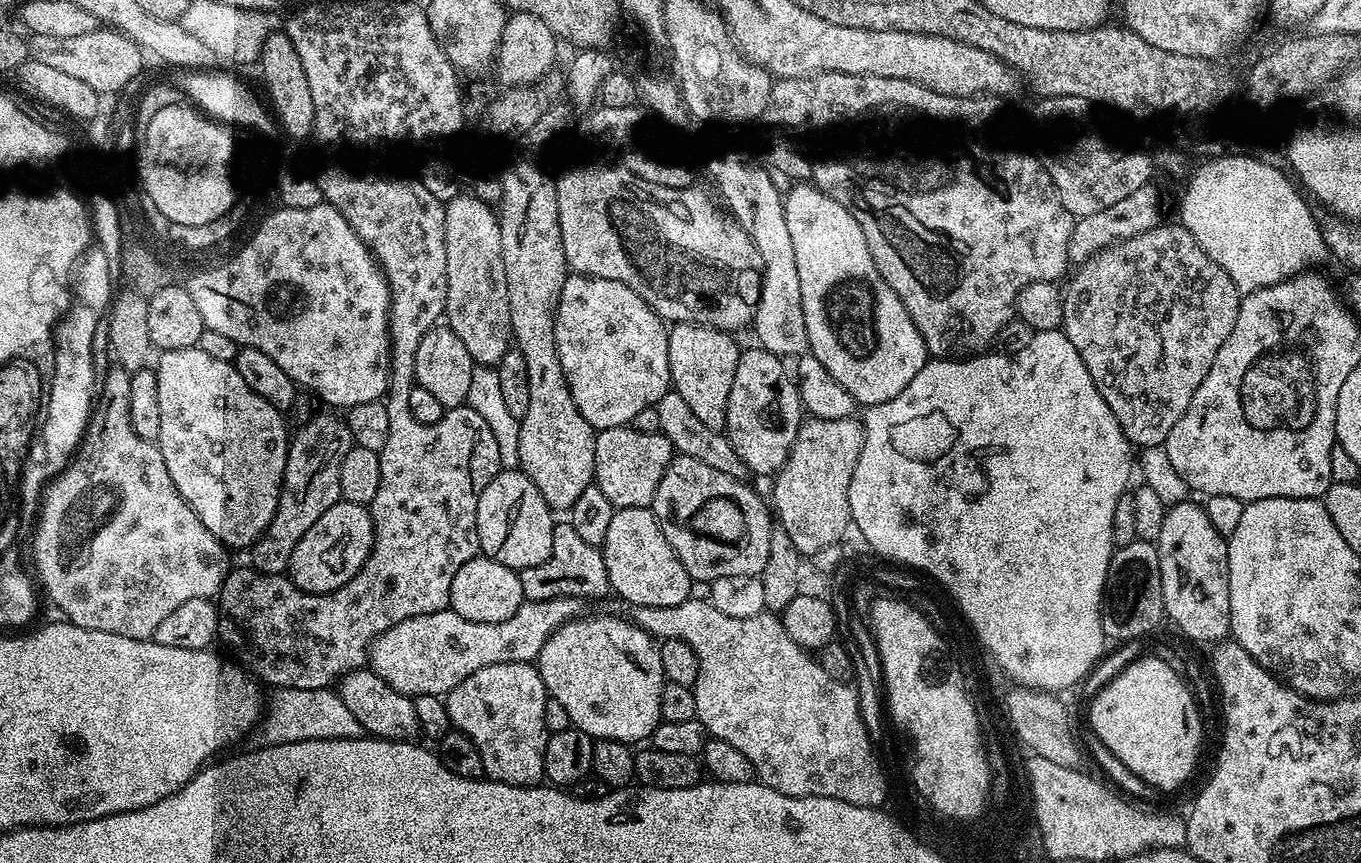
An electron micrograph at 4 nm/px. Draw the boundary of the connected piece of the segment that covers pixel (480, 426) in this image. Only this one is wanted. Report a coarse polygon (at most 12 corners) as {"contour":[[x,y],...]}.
{"contour":[[478,410],[390,434],[362,570],[288,596],[245,566],[219,639],[265,685],[332,688],[445,611],[502,471]]}

